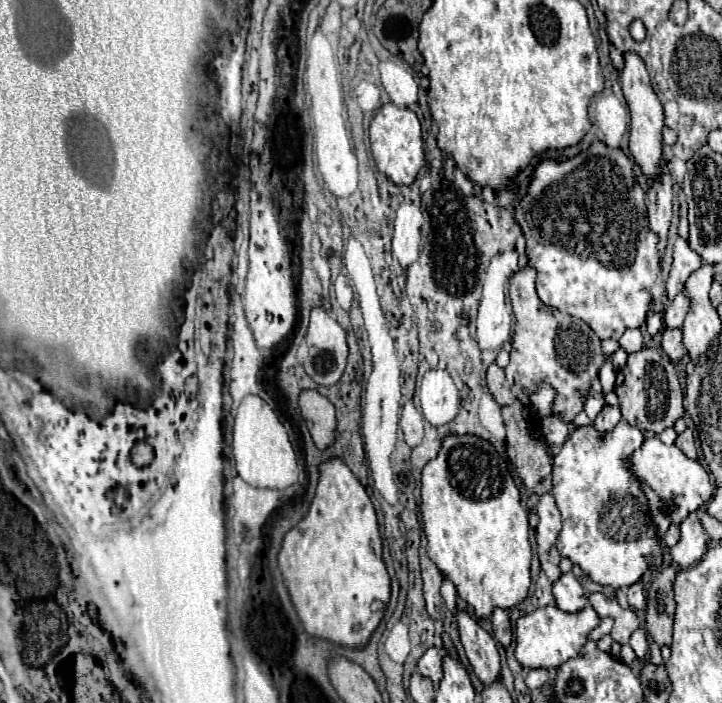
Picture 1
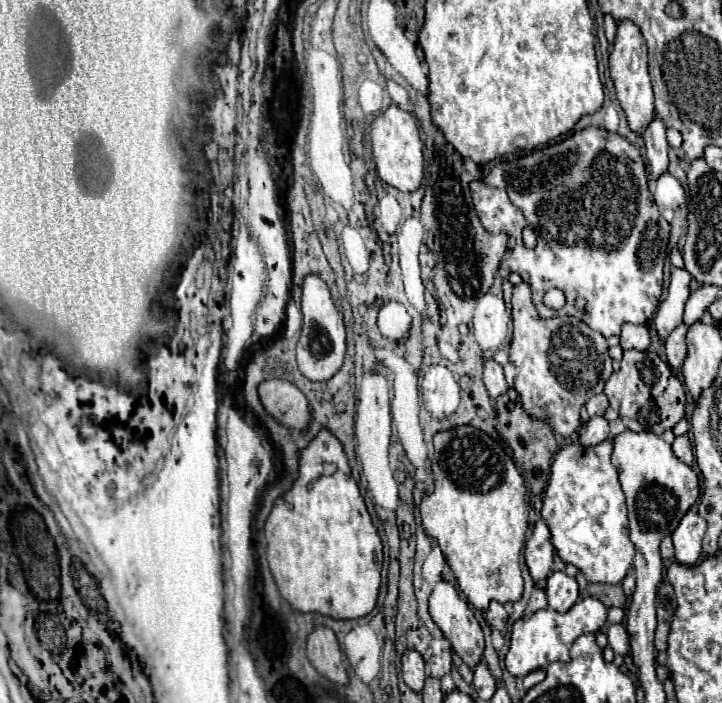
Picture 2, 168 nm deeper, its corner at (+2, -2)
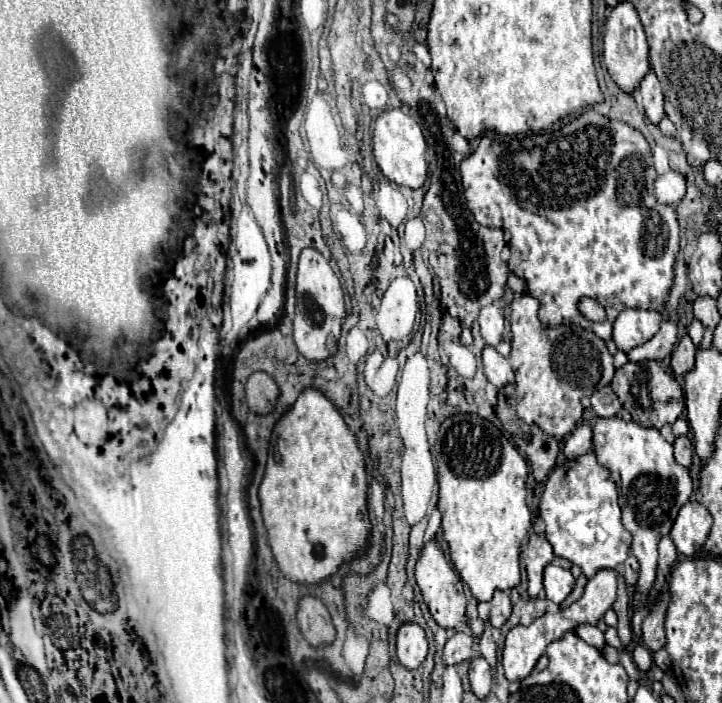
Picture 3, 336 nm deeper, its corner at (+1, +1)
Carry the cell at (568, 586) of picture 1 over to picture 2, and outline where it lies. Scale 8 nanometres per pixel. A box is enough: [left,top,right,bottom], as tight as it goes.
[546,571,578,611]

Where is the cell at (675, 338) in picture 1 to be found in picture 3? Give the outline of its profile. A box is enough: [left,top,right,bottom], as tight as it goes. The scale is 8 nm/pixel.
[670,336,695,376]

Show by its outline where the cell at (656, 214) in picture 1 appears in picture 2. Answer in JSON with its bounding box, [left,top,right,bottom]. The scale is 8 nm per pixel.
[644,115,668,177]

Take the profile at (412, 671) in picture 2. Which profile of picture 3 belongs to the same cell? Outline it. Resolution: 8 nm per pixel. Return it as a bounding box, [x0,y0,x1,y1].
[397,624,427,670]

